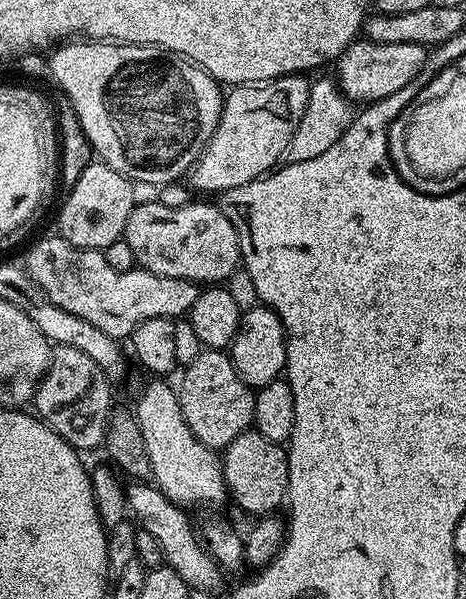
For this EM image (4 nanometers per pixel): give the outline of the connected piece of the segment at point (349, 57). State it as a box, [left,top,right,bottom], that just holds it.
[335,40,429,104]

